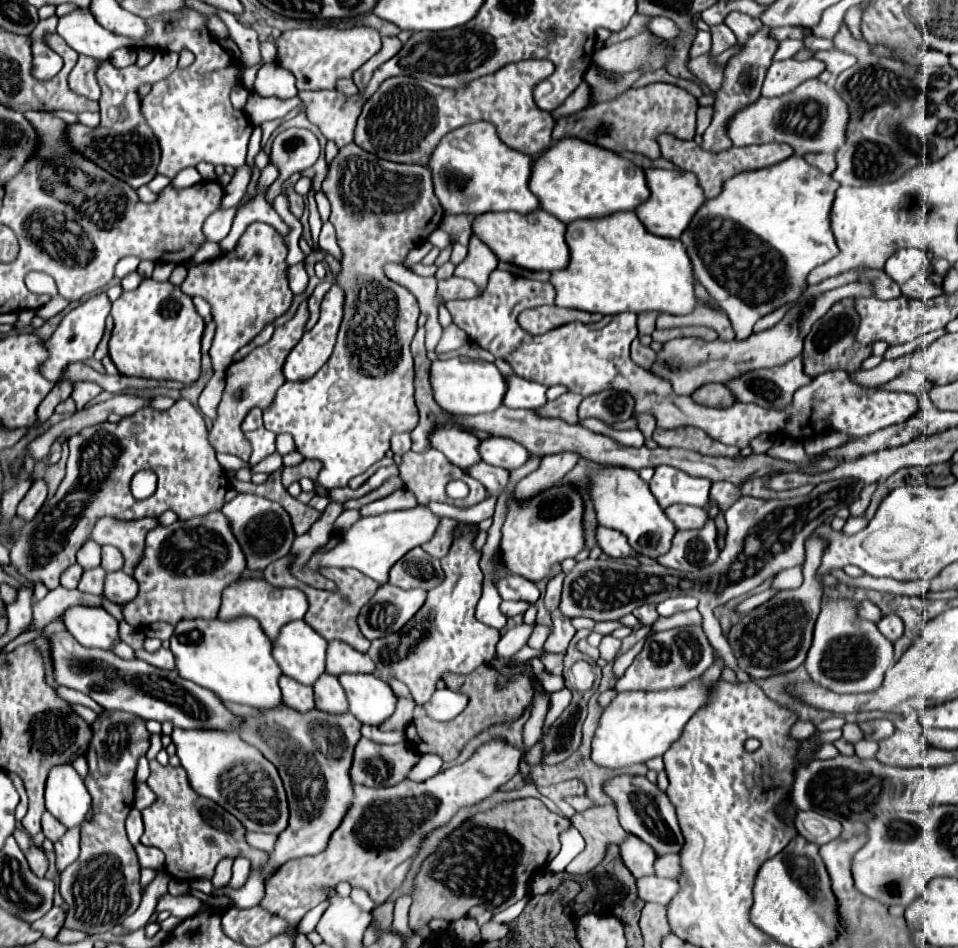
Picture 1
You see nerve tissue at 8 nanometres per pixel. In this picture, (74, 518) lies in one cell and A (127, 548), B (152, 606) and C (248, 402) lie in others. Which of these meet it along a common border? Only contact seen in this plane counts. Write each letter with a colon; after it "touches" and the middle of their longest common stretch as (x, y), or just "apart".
A: touches (119, 518)
B: touches (199, 515)
C: touches (209, 438)

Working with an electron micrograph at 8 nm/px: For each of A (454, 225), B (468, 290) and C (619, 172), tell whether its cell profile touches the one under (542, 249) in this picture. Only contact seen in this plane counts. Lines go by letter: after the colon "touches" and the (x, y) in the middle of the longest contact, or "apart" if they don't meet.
A: touches (473, 224)
B: apart
C: touches (553, 215)

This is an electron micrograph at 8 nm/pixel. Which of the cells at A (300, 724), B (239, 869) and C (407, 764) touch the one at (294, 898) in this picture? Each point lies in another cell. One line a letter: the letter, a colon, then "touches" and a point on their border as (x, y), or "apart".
A: touches (310, 855)
B: apart
C: touches (380, 787)

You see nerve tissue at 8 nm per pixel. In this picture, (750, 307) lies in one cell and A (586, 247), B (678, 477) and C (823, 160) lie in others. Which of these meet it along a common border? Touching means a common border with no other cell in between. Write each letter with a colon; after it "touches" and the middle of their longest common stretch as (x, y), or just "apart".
A: touches (689, 259)
B: apart
C: touches (816, 166)

